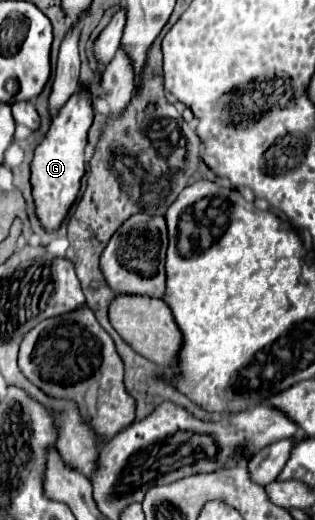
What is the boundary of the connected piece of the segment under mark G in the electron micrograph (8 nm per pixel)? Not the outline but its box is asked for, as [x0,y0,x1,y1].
[32,90,94,232]

